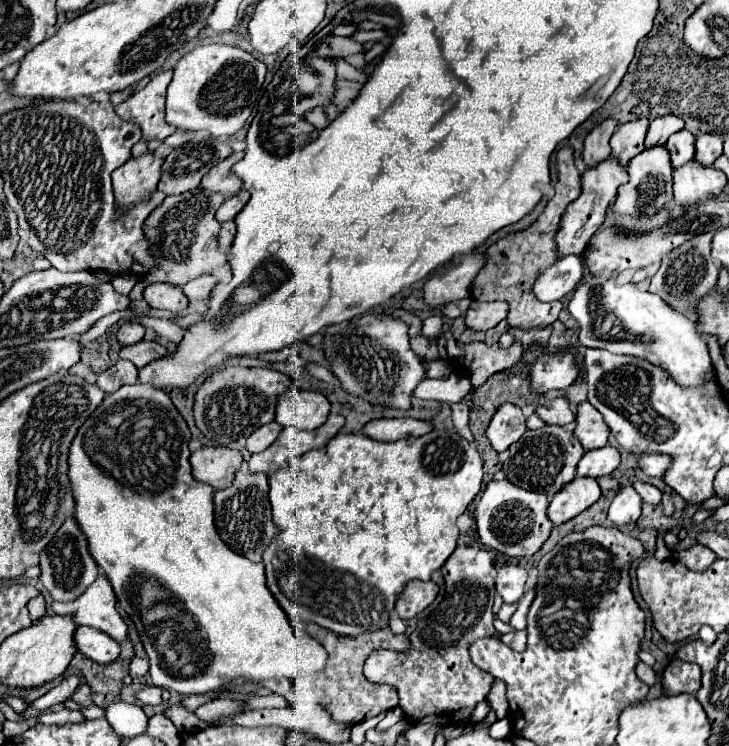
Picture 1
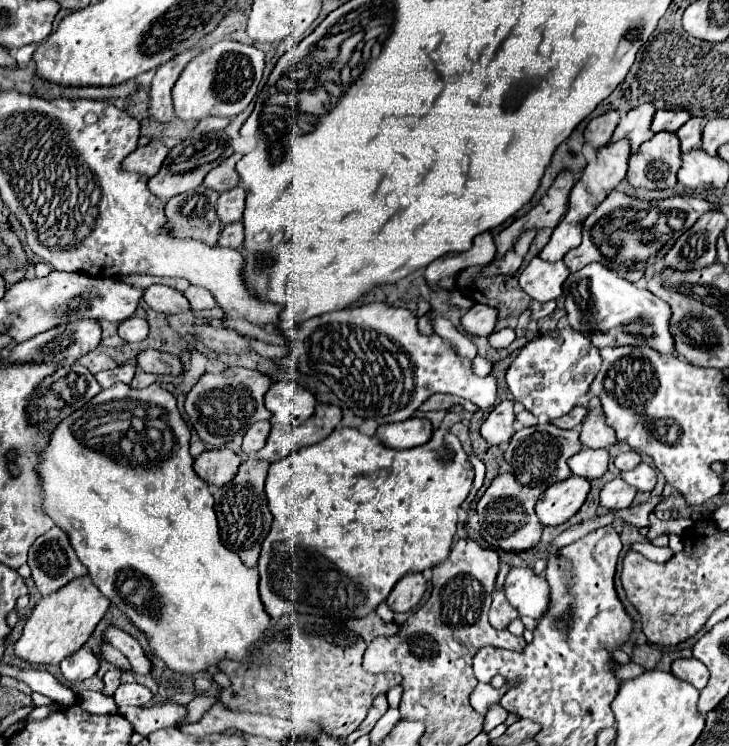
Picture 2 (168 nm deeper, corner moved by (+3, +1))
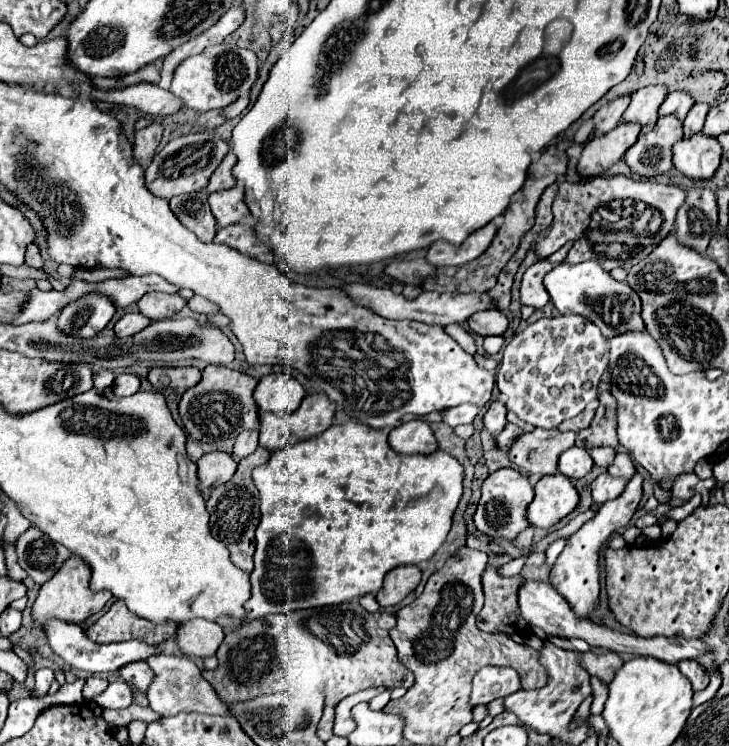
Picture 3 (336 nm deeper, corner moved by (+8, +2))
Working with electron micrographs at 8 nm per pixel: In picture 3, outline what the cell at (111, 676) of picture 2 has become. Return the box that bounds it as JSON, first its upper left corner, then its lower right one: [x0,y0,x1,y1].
[82,677,108,701]

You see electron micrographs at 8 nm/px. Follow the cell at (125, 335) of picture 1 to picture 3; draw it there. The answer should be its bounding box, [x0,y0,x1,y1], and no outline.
[114,313,150,337]

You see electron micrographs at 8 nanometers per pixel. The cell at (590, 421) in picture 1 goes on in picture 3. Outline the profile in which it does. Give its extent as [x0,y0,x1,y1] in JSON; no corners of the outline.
[576,391,618,447]

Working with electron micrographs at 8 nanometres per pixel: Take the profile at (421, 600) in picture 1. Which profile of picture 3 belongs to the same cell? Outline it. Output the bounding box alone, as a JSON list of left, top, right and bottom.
[376,565,420,607]

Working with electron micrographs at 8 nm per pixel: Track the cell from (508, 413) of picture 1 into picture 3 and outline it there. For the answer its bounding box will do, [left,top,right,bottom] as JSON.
[484,401,506,435]

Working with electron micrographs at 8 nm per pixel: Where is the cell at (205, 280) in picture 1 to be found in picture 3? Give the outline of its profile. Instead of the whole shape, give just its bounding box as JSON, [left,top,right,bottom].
[188,295,218,315]

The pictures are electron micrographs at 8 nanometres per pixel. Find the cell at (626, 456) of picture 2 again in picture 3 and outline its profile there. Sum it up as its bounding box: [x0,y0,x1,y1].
[588,447,614,467]

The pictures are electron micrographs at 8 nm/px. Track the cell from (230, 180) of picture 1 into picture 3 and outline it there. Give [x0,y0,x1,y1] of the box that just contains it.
[206,153,236,193]

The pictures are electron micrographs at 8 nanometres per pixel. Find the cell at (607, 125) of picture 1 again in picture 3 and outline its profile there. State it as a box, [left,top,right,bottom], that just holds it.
[594,95,630,133]

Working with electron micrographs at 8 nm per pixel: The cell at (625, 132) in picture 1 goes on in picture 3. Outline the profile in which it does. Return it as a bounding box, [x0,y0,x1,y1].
[624,85,668,133]

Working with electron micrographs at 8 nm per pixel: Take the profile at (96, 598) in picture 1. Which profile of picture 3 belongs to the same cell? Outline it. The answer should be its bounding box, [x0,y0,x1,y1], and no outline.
[148,655,230,715]

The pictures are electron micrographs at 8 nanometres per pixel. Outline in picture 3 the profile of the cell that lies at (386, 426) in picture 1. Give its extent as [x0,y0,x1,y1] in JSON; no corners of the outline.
[388,421,438,455]

